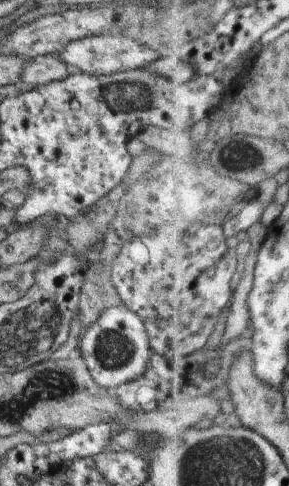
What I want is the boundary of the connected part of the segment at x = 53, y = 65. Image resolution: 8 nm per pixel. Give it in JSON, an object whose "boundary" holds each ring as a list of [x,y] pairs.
{"boundary":[[[47,54],[27,60],[22,80],[32,86],[64,80],[70,73],[68,65],[57,54]]]}

